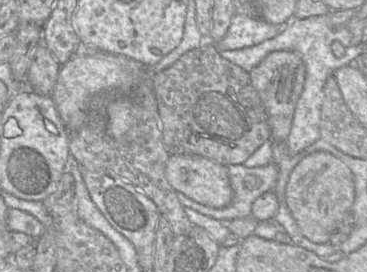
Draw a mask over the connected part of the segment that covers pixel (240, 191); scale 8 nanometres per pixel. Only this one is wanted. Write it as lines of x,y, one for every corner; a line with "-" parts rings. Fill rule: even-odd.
269,163
262,167
247,168
244,165
227,166
230,185
233,191
231,203
224,208
213,208
199,204
177,192
183,207
216,220
233,220
251,217
253,202
263,193
274,191
278,182
278,167

